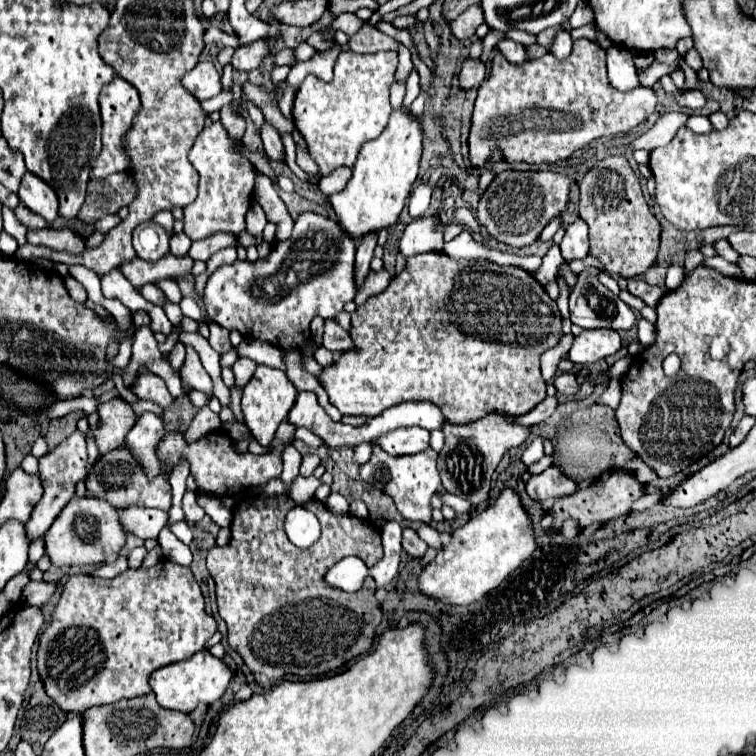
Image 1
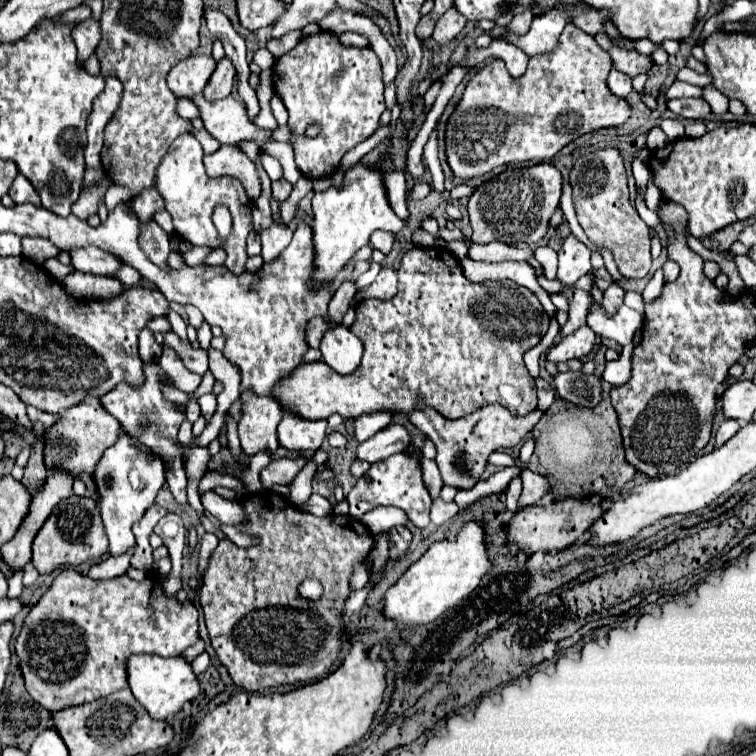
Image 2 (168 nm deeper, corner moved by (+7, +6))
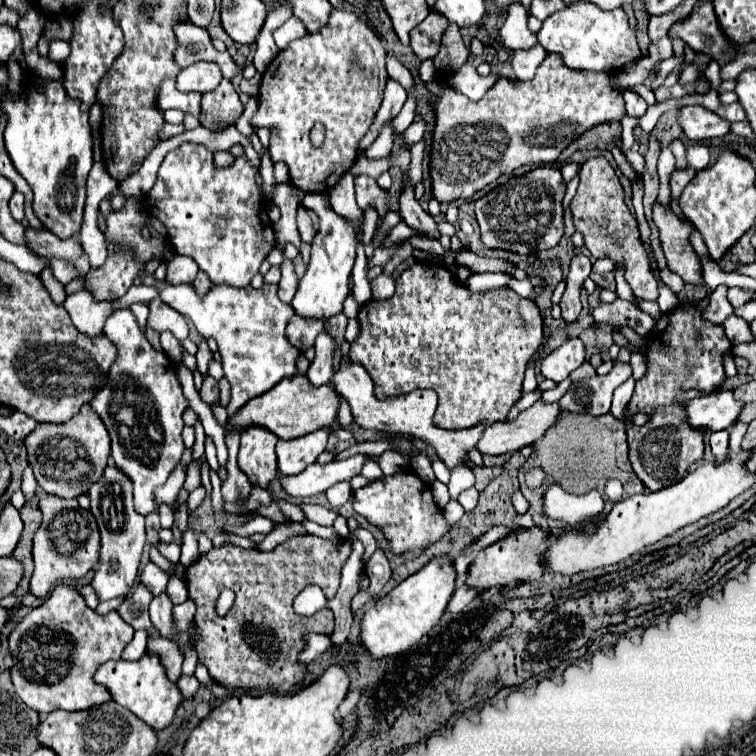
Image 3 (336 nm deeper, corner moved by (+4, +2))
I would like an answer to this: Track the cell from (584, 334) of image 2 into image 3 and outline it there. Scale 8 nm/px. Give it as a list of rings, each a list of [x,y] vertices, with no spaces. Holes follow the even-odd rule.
[[[571,338],[541,360],[541,374],[545,378],[561,382],[569,376],[571,370],[579,368],[583,362],[585,362],[585,346],[579,338]]]

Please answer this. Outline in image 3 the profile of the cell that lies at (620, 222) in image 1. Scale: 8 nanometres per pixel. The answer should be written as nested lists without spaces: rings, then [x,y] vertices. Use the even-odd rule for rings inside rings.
[[[603,156],[589,158],[587,162],[581,164],[579,188],[577,188],[575,198],[571,200],[571,214],[573,214],[575,230],[581,232],[585,238],[587,250],[595,258],[611,258],[615,262],[615,270],[623,266],[625,280],[629,282],[637,298],[655,300],[659,294],[657,280],[653,278],[649,258],[639,236],[637,220],[625,204],[623,186],[619,182],[619,176],[615,174],[615,168]]]

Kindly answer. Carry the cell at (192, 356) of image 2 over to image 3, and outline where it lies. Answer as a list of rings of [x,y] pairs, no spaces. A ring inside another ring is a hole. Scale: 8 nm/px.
[[[207,374],[207,378],[203,378],[203,386],[201,386],[201,396],[207,404],[213,404],[217,398],[219,398],[219,386],[217,386],[217,380]]]

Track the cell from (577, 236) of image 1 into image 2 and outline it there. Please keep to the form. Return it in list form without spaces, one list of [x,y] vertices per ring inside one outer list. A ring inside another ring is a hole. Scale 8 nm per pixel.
[[[572,234],[564,240],[560,252],[558,252],[558,282],[562,288],[572,288],[580,276],[586,276],[592,266],[590,266],[590,250],[578,242]]]

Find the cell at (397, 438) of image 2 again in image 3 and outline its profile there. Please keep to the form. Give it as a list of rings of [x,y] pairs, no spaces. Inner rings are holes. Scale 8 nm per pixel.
[[[357,454],[357,456],[351,456],[341,462],[333,460],[325,466],[315,462],[315,464],[309,464],[309,468],[305,468],[301,474],[283,476],[281,484],[283,484],[285,492],[291,496],[297,496],[297,498],[313,496],[313,494],[325,492],[327,488],[331,488],[337,482],[351,480],[353,476],[357,476],[361,472],[363,464],[373,458],[375,456],[369,456],[369,454]]]

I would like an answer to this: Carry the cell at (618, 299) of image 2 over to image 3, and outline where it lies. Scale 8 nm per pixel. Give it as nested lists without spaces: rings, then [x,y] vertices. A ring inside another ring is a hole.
[[[621,298],[613,300],[611,304],[599,304],[593,310],[593,318],[597,322],[609,324],[613,328],[629,326],[641,336],[645,336],[649,332],[649,328],[653,328],[653,324],[655,324],[655,320],[649,314],[645,314],[635,304],[631,304],[627,300],[621,300]]]

